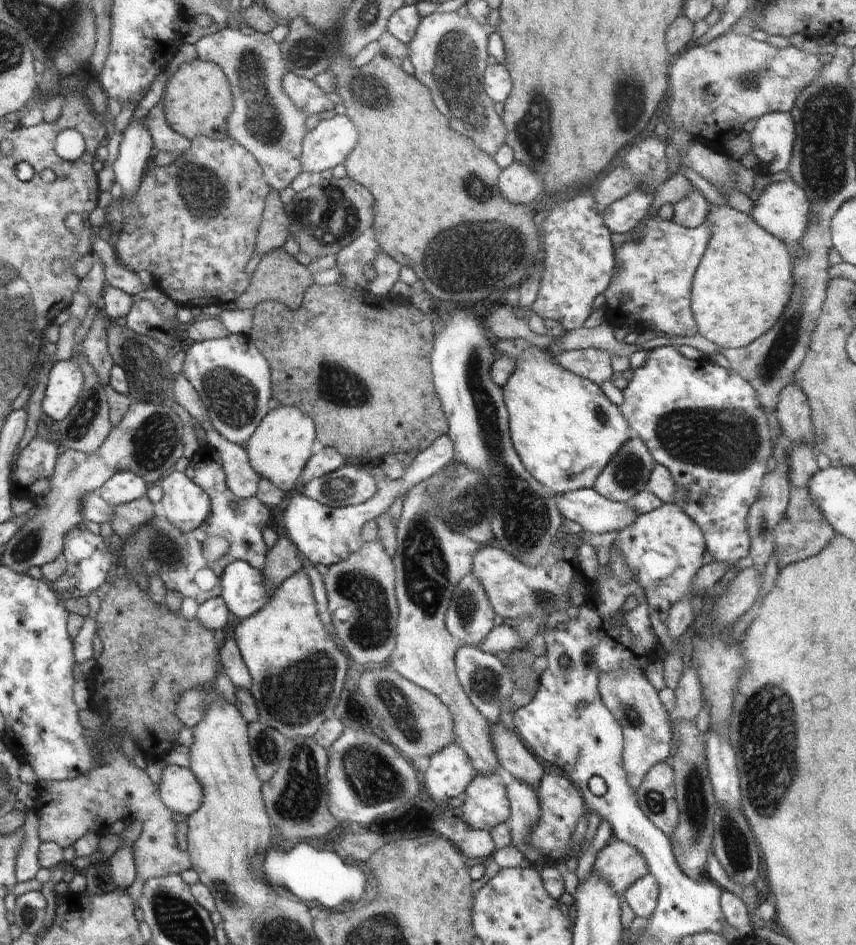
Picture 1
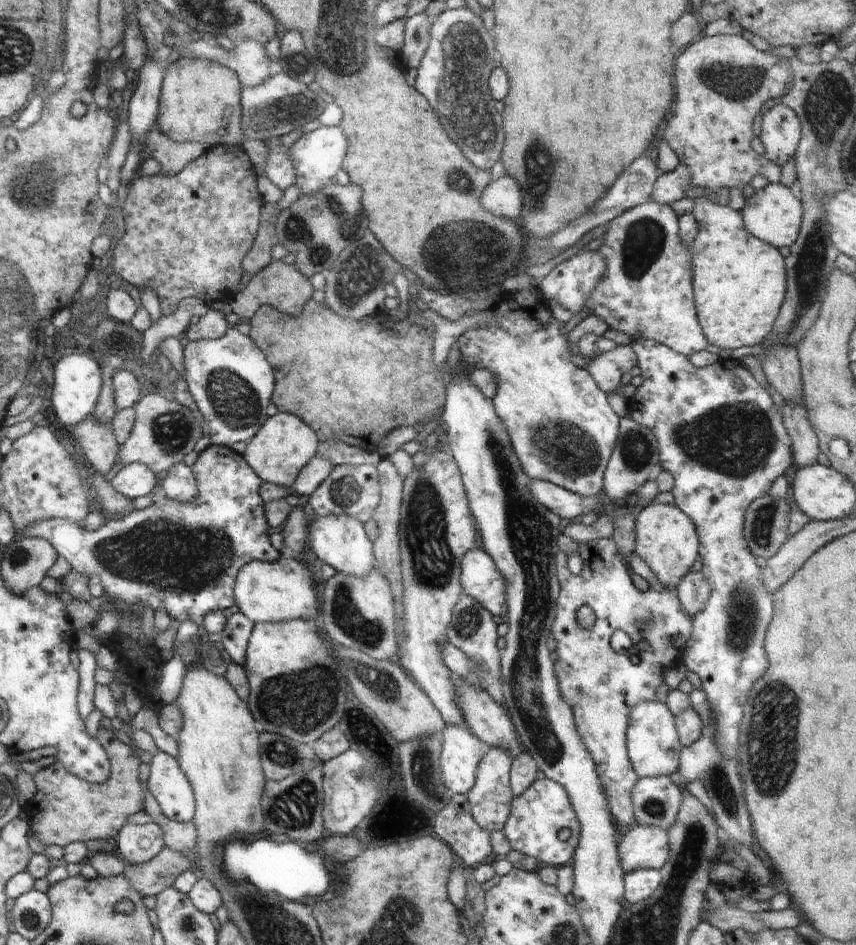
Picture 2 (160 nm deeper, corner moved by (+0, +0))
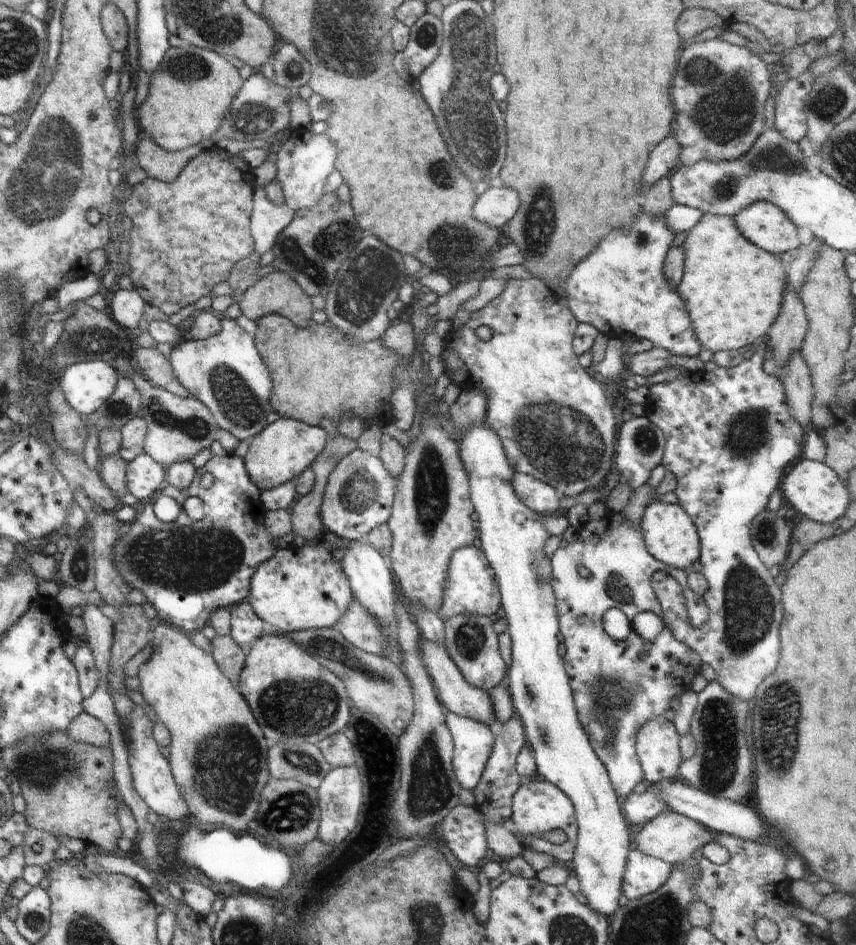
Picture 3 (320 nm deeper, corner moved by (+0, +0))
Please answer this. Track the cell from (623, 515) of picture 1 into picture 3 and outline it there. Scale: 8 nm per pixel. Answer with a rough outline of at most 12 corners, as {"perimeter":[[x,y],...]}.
{"perimeter":[[515,472],[511,485],[526,508],[543,516],[563,513],[549,484]]}

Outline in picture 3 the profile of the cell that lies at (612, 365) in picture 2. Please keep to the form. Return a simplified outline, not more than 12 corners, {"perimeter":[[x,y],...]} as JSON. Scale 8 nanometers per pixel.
{"perimeter":[[662,347],[636,353],[626,363],[631,374],[649,378],[669,367],[704,370],[698,357]]}

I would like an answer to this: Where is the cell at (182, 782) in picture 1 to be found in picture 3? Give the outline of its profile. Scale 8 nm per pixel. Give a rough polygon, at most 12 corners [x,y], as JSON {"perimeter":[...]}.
{"perimeter":[[130,711],[128,764],[137,795],[170,820],[192,818],[154,723]]}

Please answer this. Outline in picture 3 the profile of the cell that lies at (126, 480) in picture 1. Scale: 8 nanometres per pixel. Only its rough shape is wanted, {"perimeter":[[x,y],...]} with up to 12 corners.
{"perimeter":[[146,453],[127,463],[127,487],[138,500],[166,477]]}

